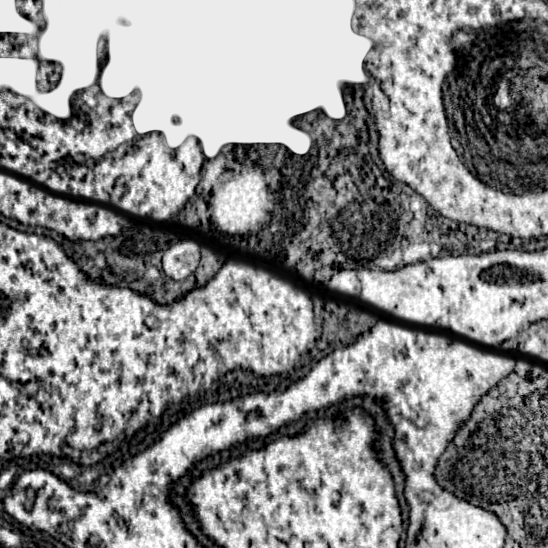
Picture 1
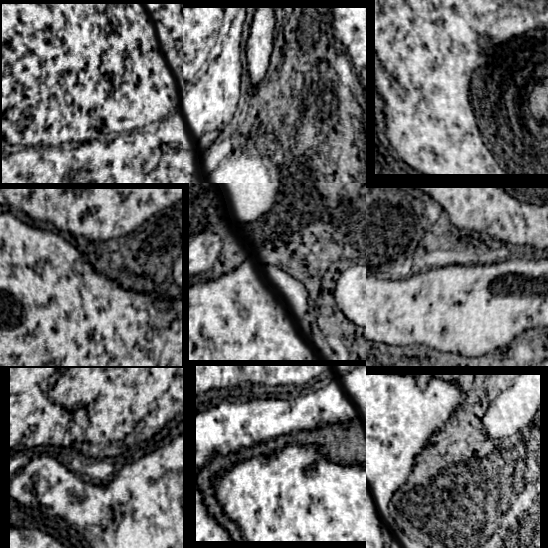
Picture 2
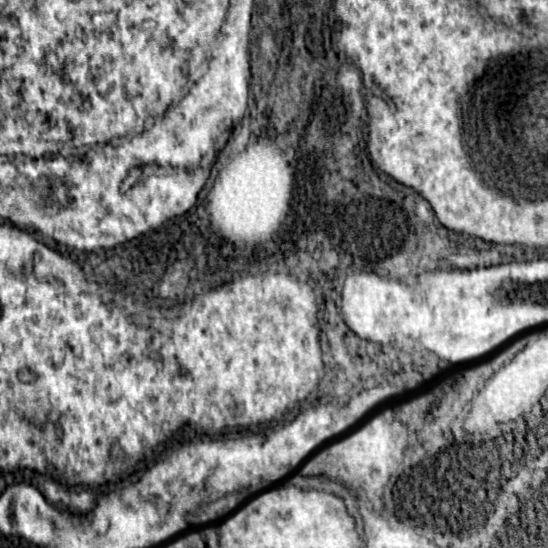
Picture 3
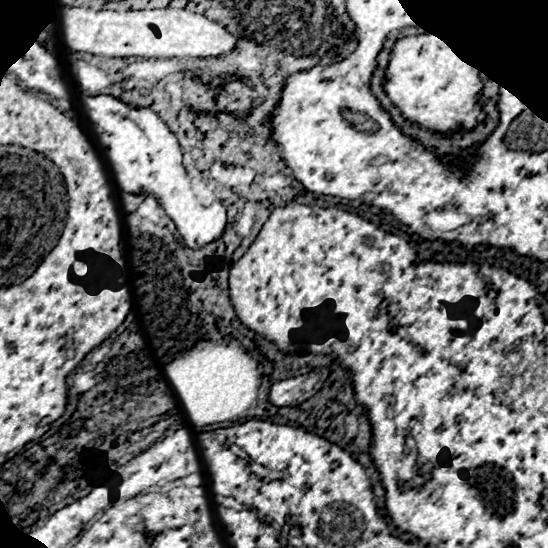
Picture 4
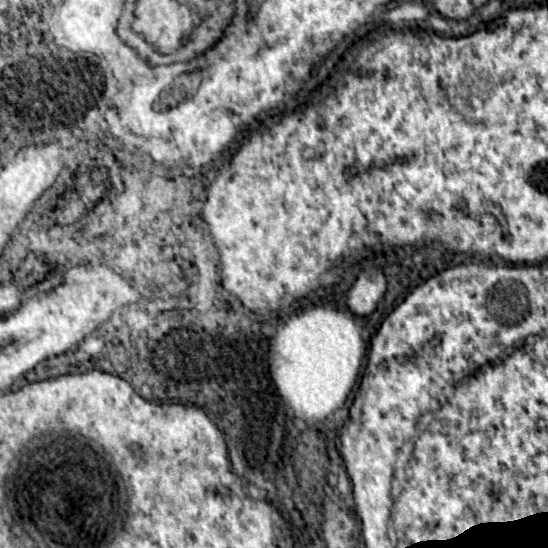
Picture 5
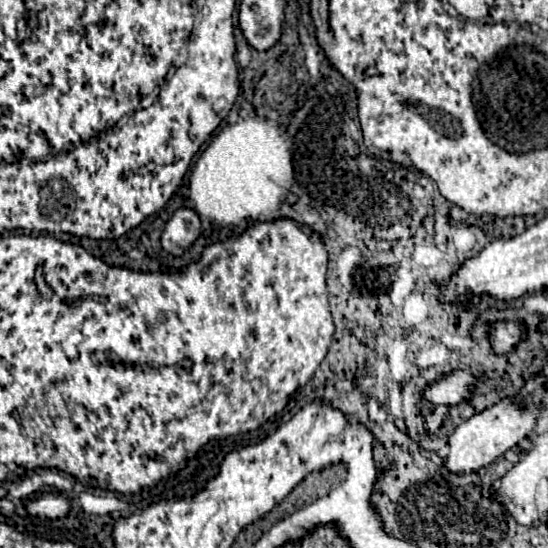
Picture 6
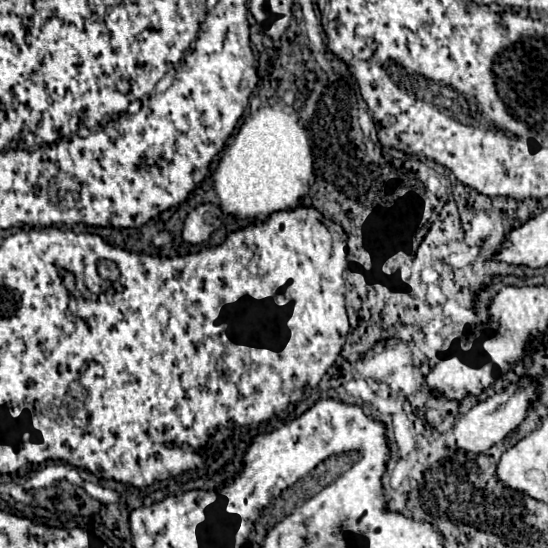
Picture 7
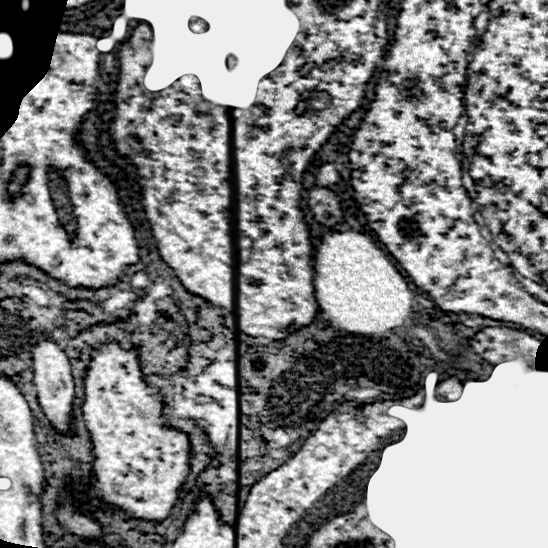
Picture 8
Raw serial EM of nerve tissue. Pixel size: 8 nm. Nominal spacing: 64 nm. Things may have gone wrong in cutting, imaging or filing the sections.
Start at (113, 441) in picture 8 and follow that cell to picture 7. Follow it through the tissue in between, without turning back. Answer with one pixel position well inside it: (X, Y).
(522, 313)

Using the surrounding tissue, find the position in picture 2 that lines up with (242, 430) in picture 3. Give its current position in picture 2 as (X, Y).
(271, 397)

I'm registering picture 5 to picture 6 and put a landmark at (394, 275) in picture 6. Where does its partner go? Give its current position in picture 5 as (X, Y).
(152, 286)

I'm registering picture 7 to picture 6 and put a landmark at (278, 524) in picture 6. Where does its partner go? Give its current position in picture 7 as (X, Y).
(300, 503)

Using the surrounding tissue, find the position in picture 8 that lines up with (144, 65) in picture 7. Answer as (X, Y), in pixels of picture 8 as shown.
(500, 208)

